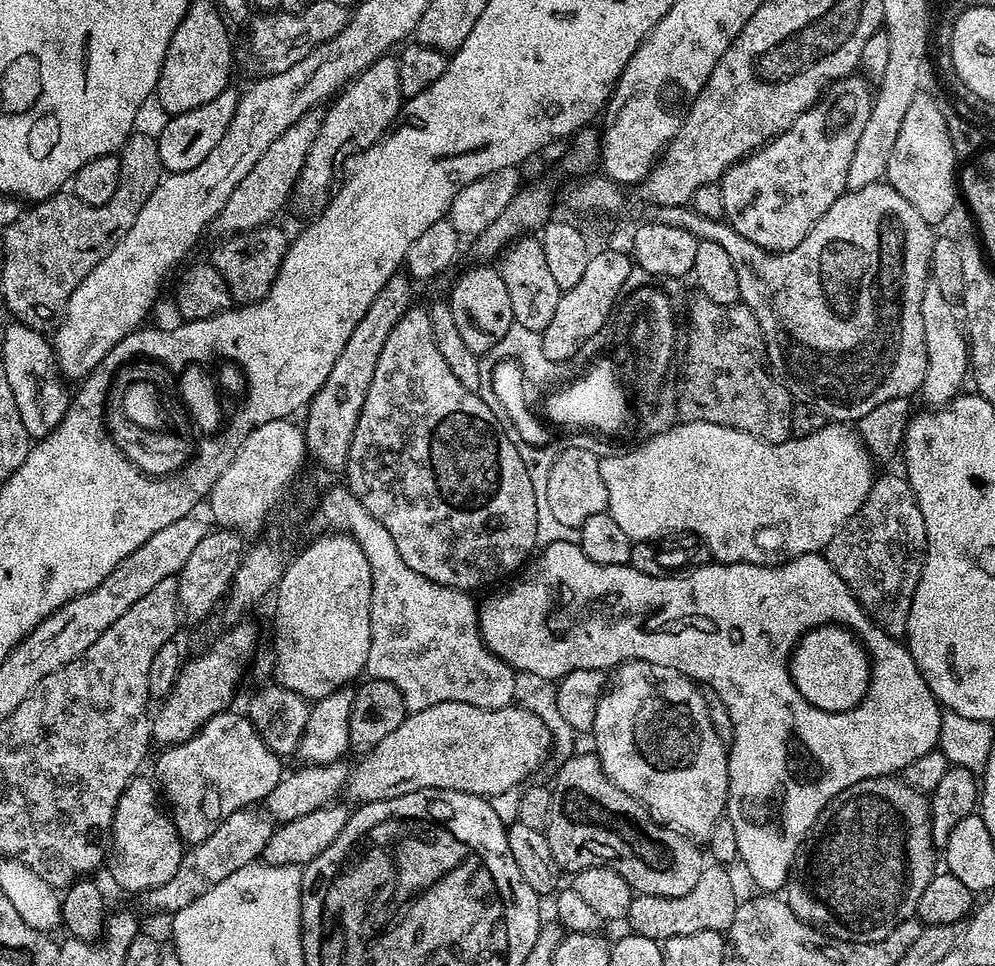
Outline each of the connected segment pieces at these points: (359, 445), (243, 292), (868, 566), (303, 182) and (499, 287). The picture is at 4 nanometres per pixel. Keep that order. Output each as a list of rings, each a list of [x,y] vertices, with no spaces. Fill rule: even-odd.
[[[427,307],[408,308],[406,314],[402,314],[402,318],[394,326],[394,330],[390,330],[390,338],[386,338],[386,346],[382,346],[382,354],[378,354],[378,366],[374,368],[374,379],[370,382],[370,390],[366,390],[366,402],[362,402],[362,414],[358,414],[358,426],[350,442],[350,454],[346,465],[347,487],[362,502],[362,506],[366,506],[366,510],[370,510],[370,514],[374,514],[374,518],[378,518],[378,522],[382,522],[382,526],[390,530],[390,538],[394,538],[394,546],[398,546],[398,554],[402,554],[402,562],[406,562],[410,570],[418,570],[418,574],[442,586],[450,586],[467,593],[471,593],[472,588],[484,588],[487,584],[510,575],[511,572],[519,573],[529,563],[530,557],[538,548],[536,542],[538,509],[526,462],[523,461],[517,441],[512,436],[513,441],[508,437],[509,429],[506,430],[500,425],[500,420],[496,417],[497,409],[495,407],[492,409],[480,395],[479,391],[466,390],[466,386],[462,386],[462,382],[454,378],[450,366],[446,366],[446,358],[442,358],[442,353],[438,350],[438,342],[434,340],[431,311]]]
[[[270,223],[263,228],[229,235],[225,244],[220,244],[213,250],[210,262],[222,274],[222,278],[226,278],[228,288],[237,301],[257,304],[259,300],[266,298],[270,286],[276,281],[282,258],[288,252],[290,243],[290,236],[276,227],[275,223]]]
[[[903,475],[880,476],[872,481],[872,489],[866,502],[851,518],[830,538],[822,555],[828,559],[830,566],[846,582],[850,594],[862,606],[862,610],[873,620],[879,628],[886,630],[886,634],[897,638],[903,637],[908,630],[910,618],[910,602],[916,593],[918,578],[922,574],[924,554],[928,550],[928,535],[926,522],[922,522],[922,510],[918,510],[918,502]]]
[[[395,55],[381,56],[327,105],[324,121],[318,130],[318,138],[314,138],[314,146],[310,146],[310,154],[306,154],[302,174],[296,179],[291,207],[296,207],[300,212],[308,212],[311,208],[323,209],[334,188],[332,179],[336,176],[336,159],[339,156],[351,157],[353,154],[364,152],[371,144],[379,142],[397,123],[402,112],[399,65],[400,61]]]
[[[480,262],[477,268],[472,268],[452,288],[452,297],[447,297],[446,303],[454,314],[454,323],[458,325],[458,334],[466,341],[466,346],[474,350],[474,354],[483,357],[493,349],[498,342],[502,342],[506,332],[514,323],[514,310],[510,310],[510,290],[506,290],[506,282],[502,278],[499,267],[487,268],[487,263]]]

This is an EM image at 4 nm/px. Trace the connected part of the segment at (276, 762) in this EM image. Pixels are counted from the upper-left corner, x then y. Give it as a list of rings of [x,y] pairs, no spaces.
[[[236,711],[218,713],[186,742],[167,745],[156,760],[155,783],[185,845],[210,838],[230,814],[241,808],[259,805],[259,800],[267,801],[280,782],[281,757],[266,746],[247,715]]]

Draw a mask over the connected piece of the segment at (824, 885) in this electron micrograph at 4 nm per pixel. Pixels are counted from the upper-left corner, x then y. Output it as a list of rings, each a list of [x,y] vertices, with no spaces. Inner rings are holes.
[[[896,774],[875,776],[874,778],[866,778],[862,782],[854,782],[854,786],[842,790],[842,794],[838,794],[818,814],[812,831],[808,834],[806,851],[802,856],[802,864],[803,860],[804,869],[801,872],[799,870],[793,871],[786,885],[788,905],[790,910],[794,910],[794,914],[798,919],[806,924],[811,924],[813,928],[819,930],[825,937],[831,938],[836,942],[847,942],[849,944],[854,942],[866,942],[867,944],[878,942],[882,938],[886,938],[886,934],[890,934],[890,930],[894,930],[894,926],[898,926],[902,921],[911,920],[916,916],[918,898],[922,898],[922,890],[926,890],[926,886],[932,881],[932,877],[937,871],[936,860],[938,864],[938,856],[934,851],[932,835],[930,834],[929,797],[925,793],[911,788],[904,779]]]

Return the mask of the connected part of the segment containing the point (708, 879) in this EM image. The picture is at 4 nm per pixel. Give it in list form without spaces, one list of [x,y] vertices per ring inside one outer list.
[[[706,866],[702,870],[702,878],[694,885],[690,894],[682,894],[678,898],[662,898],[661,896],[633,895],[630,910],[626,917],[631,931],[642,938],[650,938],[663,942],[670,938],[678,938],[678,934],[698,934],[698,930],[714,930],[727,933],[734,922],[738,895],[732,885],[732,876],[724,866]]]

